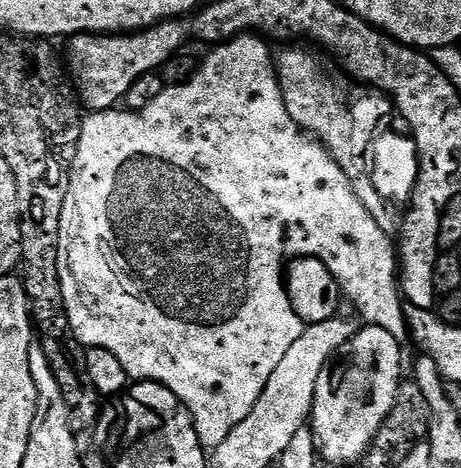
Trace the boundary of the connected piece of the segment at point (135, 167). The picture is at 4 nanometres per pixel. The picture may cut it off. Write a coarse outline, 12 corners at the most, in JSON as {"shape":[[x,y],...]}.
{"shape":[[265,38],[87,114],[72,333],[213,449],[300,337],[289,257],[408,333],[391,236]]}

